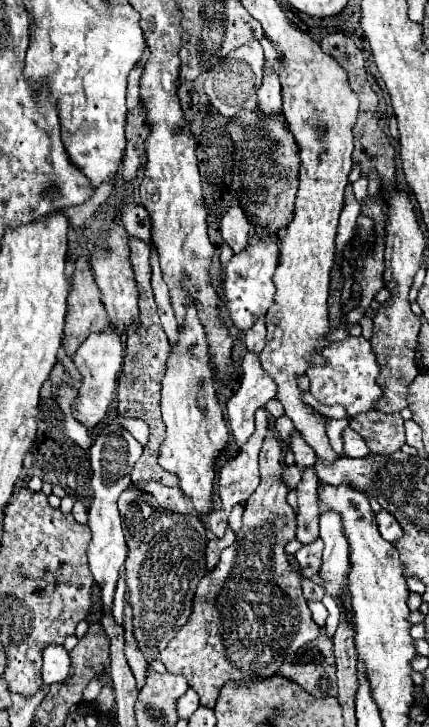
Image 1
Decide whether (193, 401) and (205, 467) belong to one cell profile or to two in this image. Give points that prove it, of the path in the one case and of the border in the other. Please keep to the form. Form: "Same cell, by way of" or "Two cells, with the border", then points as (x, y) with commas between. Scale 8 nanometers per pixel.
Same cell, by way of (182, 405), (186, 456)

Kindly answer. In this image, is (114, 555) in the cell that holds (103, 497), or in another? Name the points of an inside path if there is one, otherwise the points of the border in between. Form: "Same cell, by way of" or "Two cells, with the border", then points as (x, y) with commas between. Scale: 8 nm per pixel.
Same cell, by way of (110, 539)

